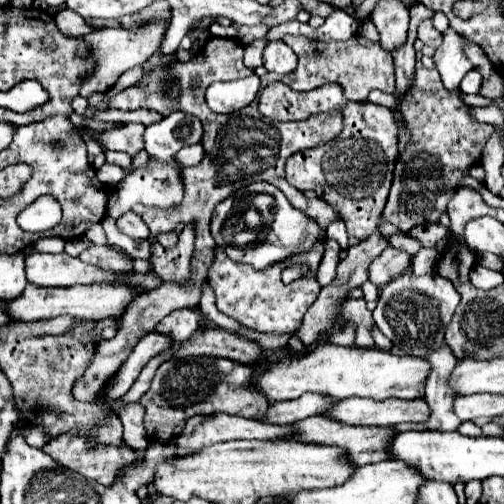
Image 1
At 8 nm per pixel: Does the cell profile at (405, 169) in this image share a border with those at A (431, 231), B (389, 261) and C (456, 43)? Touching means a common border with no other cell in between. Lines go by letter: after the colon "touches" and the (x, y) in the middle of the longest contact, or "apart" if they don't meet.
A: touches (423, 224)
B: apart
C: touches (442, 82)

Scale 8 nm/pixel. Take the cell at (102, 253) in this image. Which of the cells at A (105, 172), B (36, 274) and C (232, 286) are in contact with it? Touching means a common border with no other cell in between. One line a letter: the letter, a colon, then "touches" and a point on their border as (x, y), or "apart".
A: apart
B: touches (97, 267)
C: apart

